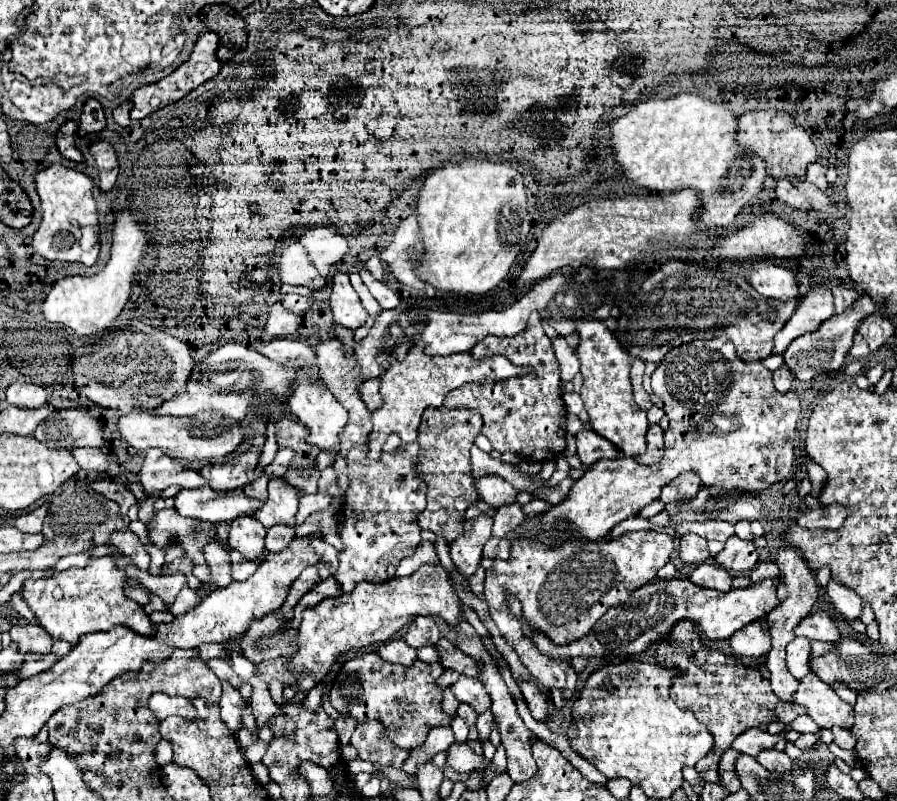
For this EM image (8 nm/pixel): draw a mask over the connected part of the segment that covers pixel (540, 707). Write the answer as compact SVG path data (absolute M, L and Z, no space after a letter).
M519 682L519 688L521 688L521 694L523 694L523 698L531 710L531 716L537 722L543 722L547 708L549 708L549 700L539 692L539 688L533 682Z

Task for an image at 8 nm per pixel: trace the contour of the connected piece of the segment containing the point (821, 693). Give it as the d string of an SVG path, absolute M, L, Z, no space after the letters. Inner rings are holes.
M809 672L795 692L795 702L807 708L807 714L821 728L851 728L853 726L853 706L843 702L835 690L821 682L813 672Z

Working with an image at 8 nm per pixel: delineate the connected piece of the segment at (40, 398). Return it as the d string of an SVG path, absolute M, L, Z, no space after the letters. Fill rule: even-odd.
M13 382L7 388L7 402L17 408L39 408L47 402L47 390L27 382Z

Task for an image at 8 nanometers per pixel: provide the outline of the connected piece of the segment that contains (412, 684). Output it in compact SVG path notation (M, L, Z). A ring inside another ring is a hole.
M367 652L361 654L349 662L345 662L345 670L347 670L347 680L345 684L335 684L331 688L331 704L343 714L343 716L353 716L359 722L377 718L381 722L385 722L387 728L387 736L403 750L413 750L417 746L421 746L425 742L425 736L431 728L435 726L449 726L451 718L441 710L441 690L435 684L435 680L443 674L443 666L441 664L425 664L421 660L417 660L411 668L405 668L401 664L391 664L385 662L379 654L375 652Z

